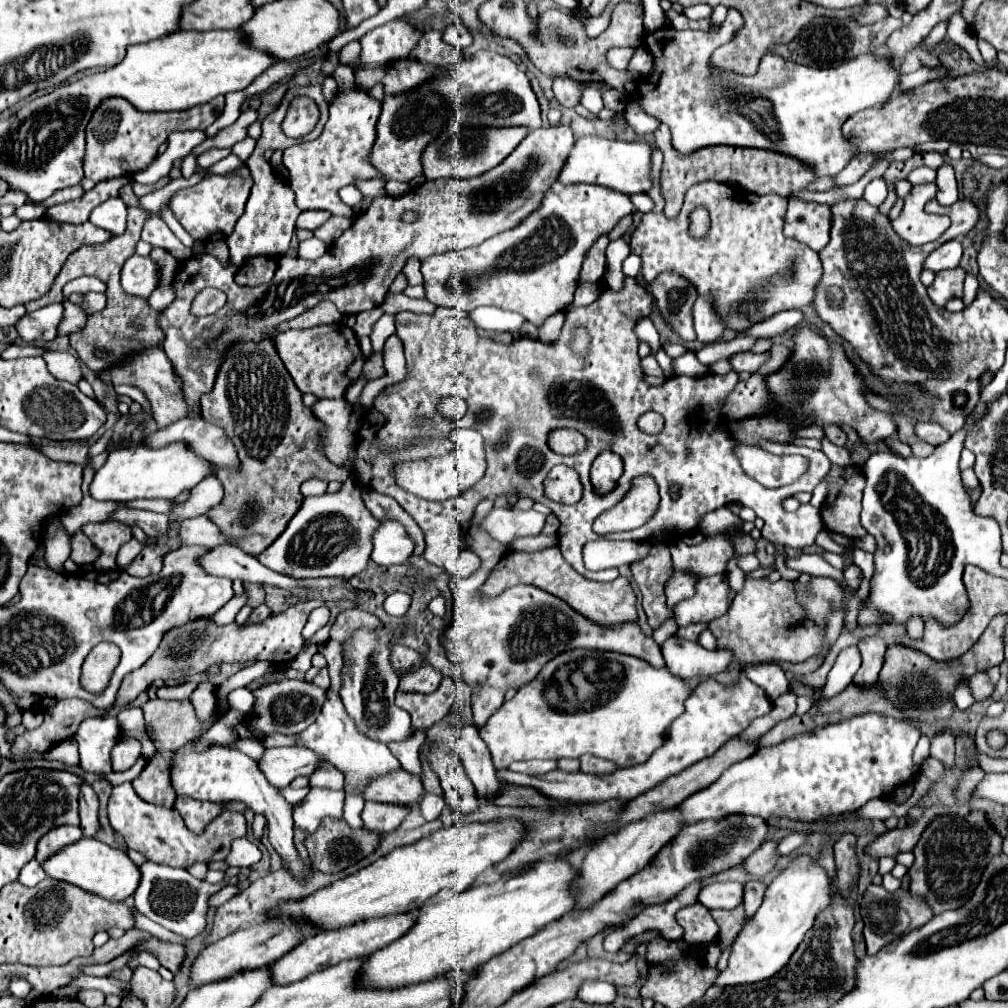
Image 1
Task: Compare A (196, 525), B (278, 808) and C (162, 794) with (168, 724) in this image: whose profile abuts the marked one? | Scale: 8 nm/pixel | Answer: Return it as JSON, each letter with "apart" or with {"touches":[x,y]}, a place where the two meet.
{"A":"apart","B":{"touches":[187,741]},"C":{"touches":[164,750]}}

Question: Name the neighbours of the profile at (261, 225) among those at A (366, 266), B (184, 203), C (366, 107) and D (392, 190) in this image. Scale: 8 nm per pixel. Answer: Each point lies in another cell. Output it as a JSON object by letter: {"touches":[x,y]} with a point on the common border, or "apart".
{"A":{"touches":[233,261]},"B":{"touches":[245,202]},"C":{"touches":[312,139]},"D":"apart"}

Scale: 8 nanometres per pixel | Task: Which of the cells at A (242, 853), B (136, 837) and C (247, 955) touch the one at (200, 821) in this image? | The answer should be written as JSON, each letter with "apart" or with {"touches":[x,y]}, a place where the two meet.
{"A":"apart","B":{"touches":[187,825]},"C":"apart"}

